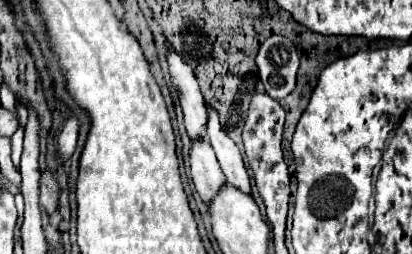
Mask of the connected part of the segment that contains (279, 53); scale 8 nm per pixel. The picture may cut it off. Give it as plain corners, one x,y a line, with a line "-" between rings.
270,36
258,50
256,66
260,80
274,100
286,98
296,86
298,72
298,52
290,38

